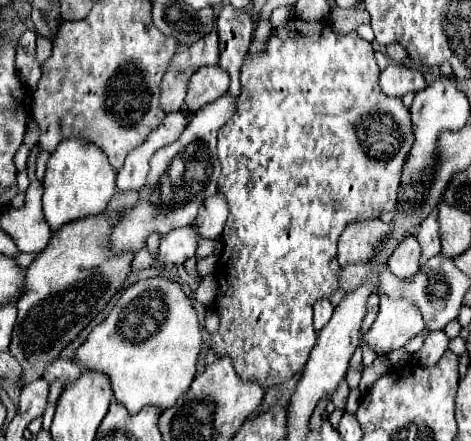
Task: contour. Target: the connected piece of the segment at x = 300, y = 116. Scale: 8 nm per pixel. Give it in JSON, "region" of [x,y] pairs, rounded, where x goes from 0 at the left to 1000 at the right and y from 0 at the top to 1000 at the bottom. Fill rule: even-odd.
{"region":[[[641,43],[611,48],[607,61],[582,66],[561,116],[544,129],[527,129],[514,147],[514,211],[501,224],[501,247],[488,274],[463,302],[463,365],[467,365],[467,401],[463,433],[480,447],[484,460],[484,501],[471,524],[476,569],[459,601],[459,642],[463,669],[454,678],[459,710],[467,714],[467,741],[446,760],[446,791],[463,810],[488,810],[501,850],[514,864],[544,864],[556,882],[590,878],[620,859],[633,841],[645,837],[645,819],[662,782],[671,778],[671,751],[662,741],[662,696],[675,678],[705,673],[722,655],[722,601],[713,592],[713,551],[722,528],[760,501],[803,497],[820,478],[837,478],[841,469],[841,429],[849,420],[849,374],[858,374],[858,356],[875,329],[875,279],[866,265],[866,247],[858,243],[849,220],[824,220],[811,211],[803,193],[807,156],[794,134],[790,98],[769,88],[756,70],[739,79],[718,79],[692,52],[650,52]]]}

